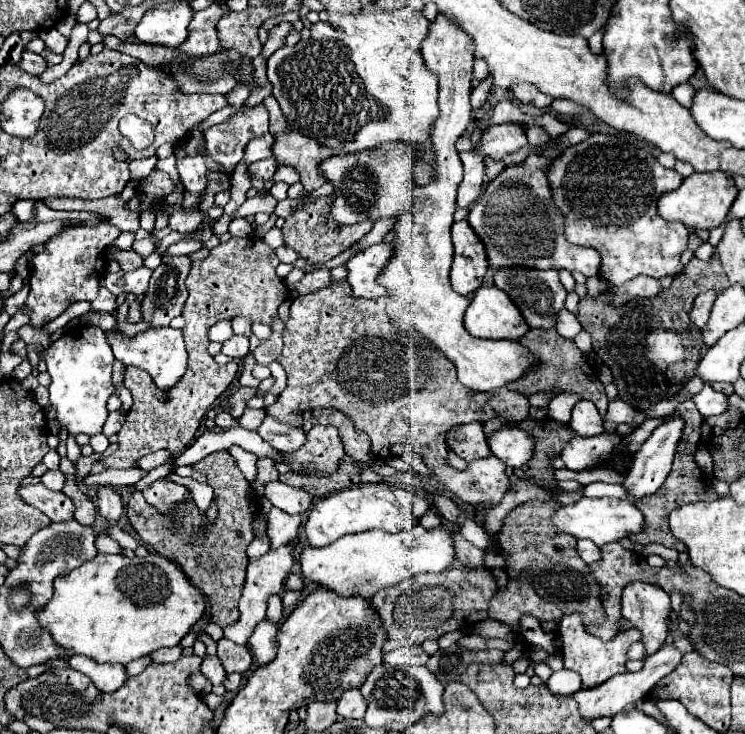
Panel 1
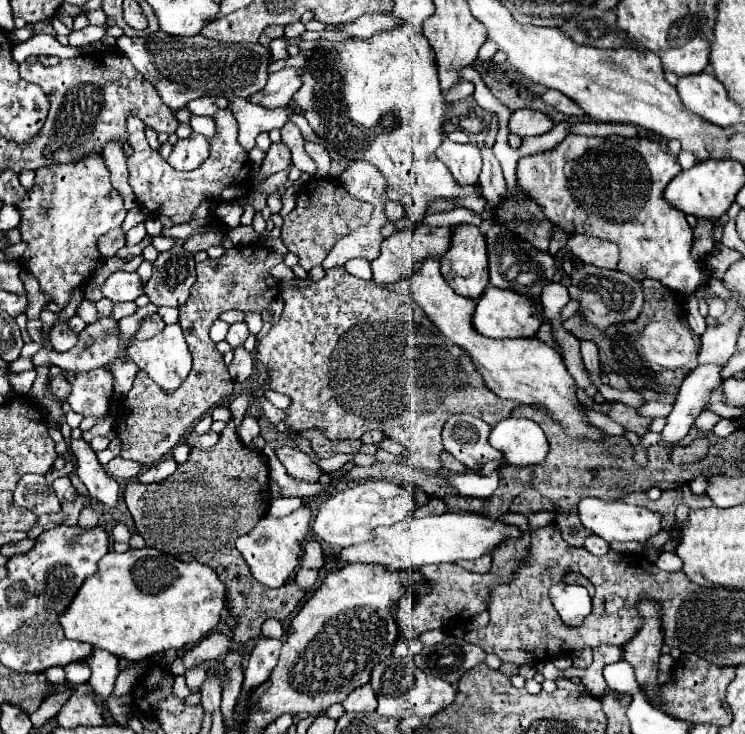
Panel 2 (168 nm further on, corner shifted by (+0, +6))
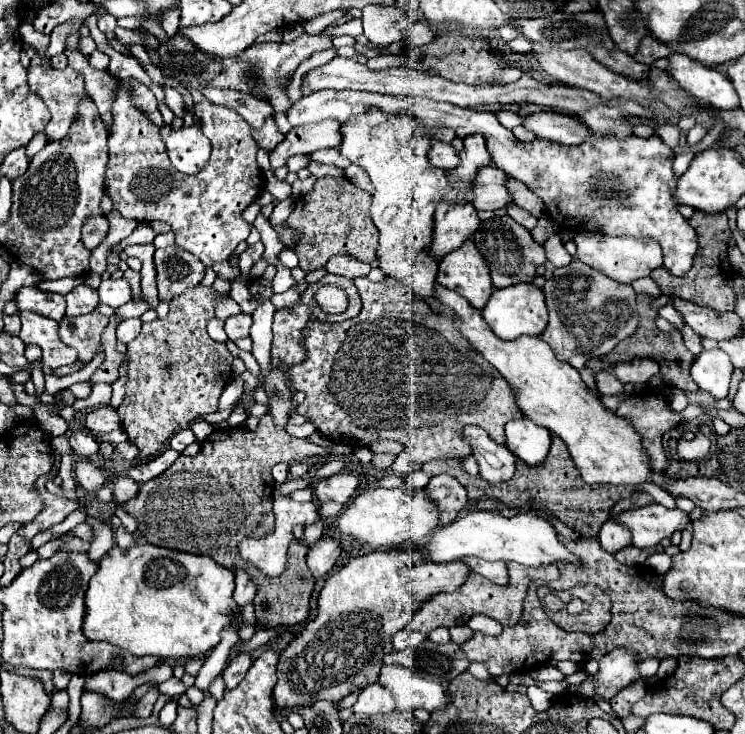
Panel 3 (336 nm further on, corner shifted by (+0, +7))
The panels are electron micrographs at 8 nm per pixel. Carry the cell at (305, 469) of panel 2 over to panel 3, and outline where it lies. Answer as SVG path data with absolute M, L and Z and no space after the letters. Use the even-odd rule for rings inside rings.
M335 474L331 478L323 478L319 480L313 490L315 490L315 496L325 502L325 500L333 500L333 502L339 502L341 506L345 506L351 498L351 494L355 492L357 488L357 478L351 476L351 474Z

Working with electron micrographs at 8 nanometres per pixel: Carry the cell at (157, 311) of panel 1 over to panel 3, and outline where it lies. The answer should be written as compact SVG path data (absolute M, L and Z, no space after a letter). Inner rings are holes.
M179 246L159 248L155 252L155 270L159 300L167 302L181 294L185 288L197 286L205 276L205 264Z

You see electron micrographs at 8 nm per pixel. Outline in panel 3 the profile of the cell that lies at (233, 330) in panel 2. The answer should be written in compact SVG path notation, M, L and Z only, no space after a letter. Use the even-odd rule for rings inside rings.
M237 314L225 320L225 332L229 336L229 340L237 340L237 338L245 338L249 336L249 328L251 328L251 316L249 314Z

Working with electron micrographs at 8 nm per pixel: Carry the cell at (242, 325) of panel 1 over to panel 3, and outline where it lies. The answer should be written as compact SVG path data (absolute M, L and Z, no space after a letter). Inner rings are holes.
M223 298L223 300L217 302L217 306L215 306L215 316L221 318L221 320L227 320L229 316L235 316L235 314L239 314L239 312L241 312L241 308L239 308L237 302L231 300L231 298Z

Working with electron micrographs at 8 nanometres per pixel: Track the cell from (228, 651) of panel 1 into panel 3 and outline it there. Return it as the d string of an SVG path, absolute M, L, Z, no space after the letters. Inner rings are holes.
M241 652L231 658L227 668L223 670L223 680L229 690L235 688L243 680L245 672L251 668L251 662L253 662L253 654L247 654L247 652Z

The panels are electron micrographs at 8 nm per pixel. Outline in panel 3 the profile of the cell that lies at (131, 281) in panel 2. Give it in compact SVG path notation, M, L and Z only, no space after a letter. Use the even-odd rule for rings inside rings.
M125 278L103 280L97 292L101 296L101 304L107 304L111 308L119 308L131 300L131 288Z

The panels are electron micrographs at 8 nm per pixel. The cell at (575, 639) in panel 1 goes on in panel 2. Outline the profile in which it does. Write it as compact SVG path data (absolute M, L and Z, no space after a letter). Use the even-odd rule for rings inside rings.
M557 583L549 589L549 597L565 625L579 627L583 619L591 613L591 597L581 585Z

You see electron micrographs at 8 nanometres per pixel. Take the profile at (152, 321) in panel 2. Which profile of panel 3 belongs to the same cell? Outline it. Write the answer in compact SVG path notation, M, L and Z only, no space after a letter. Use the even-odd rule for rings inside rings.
M195 286L179 294L169 302L169 314L165 318L157 318L155 322L145 322L141 334L129 342L127 346L127 382L125 382L125 400L117 410L123 430L129 434L129 440L139 446L139 460L155 456L167 444L167 440L187 428L201 414L213 414L219 408L219 396L225 384L231 378L231 352L223 342L213 342L205 330L207 322L213 318L213 308L223 294L215 292L215 288Z

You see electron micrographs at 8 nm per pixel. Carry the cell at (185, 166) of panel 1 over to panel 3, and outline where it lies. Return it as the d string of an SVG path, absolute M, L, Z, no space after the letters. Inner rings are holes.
M185 126L173 130L165 144L173 168L183 174L197 174L197 170L205 166L211 154L209 140L203 136L199 126Z

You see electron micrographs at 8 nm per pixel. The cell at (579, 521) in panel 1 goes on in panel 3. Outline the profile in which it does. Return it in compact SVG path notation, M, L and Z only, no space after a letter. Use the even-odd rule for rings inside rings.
M649 504L623 512L621 516L615 516L615 520L633 532L633 546L637 548L653 548L663 538L669 538L673 532L683 530L691 522L689 512L679 508L669 510L661 504Z

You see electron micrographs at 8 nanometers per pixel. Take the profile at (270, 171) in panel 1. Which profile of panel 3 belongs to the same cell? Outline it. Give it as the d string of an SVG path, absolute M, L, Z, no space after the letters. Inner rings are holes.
M323 120L315 124L305 124L291 128L287 138L269 152L271 168L279 168L287 162L287 158L295 154L311 154L319 148L339 148L341 146L341 124L339 120Z

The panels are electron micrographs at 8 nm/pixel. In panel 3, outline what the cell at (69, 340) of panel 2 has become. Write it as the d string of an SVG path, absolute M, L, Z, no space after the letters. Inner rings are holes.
M97 310L75 318L65 316L59 322L59 338L63 344L73 346L79 352L79 362L89 364L93 356L101 350L101 334L107 322L109 320Z

